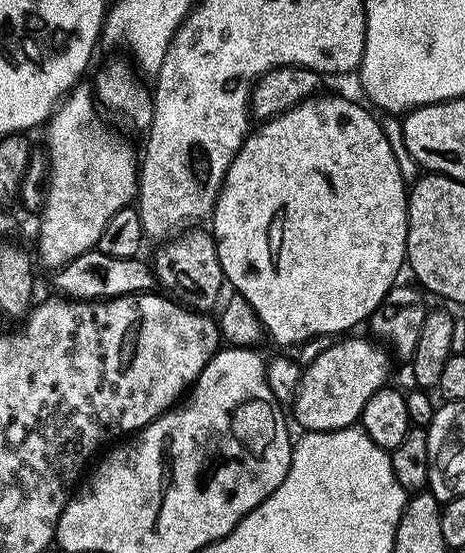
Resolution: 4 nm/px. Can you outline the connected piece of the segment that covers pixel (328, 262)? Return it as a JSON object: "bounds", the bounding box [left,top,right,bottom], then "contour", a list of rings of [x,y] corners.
{"bounds":[213,96,409,346],"contour":[[[316,96],[303,102],[297,108],[285,112],[272,122],[262,123],[248,137],[241,148],[237,160],[227,173],[223,190],[219,193],[219,203],[215,205],[213,237],[219,255],[224,279],[229,283],[236,295],[249,300],[249,304],[257,312],[259,322],[263,325],[266,337],[272,338],[279,346],[299,346],[302,342],[311,342],[314,338],[327,338],[330,334],[343,336],[354,326],[366,323],[377,312],[381,300],[400,281],[399,273],[405,270],[407,262],[407,199],[409,184],[402,178],[401,167],[393,154],[392,145],[383,131],[383,122],[372,113],[366,105],[358,106],[347,98],[323,98]]]}

